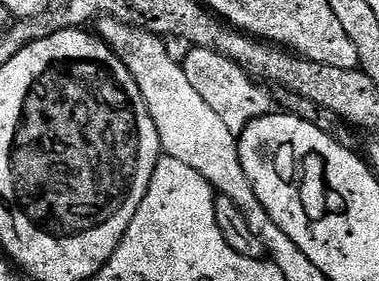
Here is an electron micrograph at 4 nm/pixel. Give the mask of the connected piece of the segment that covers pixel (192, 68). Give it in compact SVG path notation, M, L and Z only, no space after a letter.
M191 48L186 52L188 54L182 55L181 61L185 76L189 76L189 84L193 84L195 91L204 98L205 104L209 104L209 108L213 108L213 112L217 112L217 116L221 116L221 120L228 126L229 132L238 136L245 128L249 128L249 124L253 124L253 120L272 113L273 94L272 98L270 94L272 91L266 85L258 86L254 82L256 79L243 67L233 60L229 60L217 52L209 52L205 48Z

